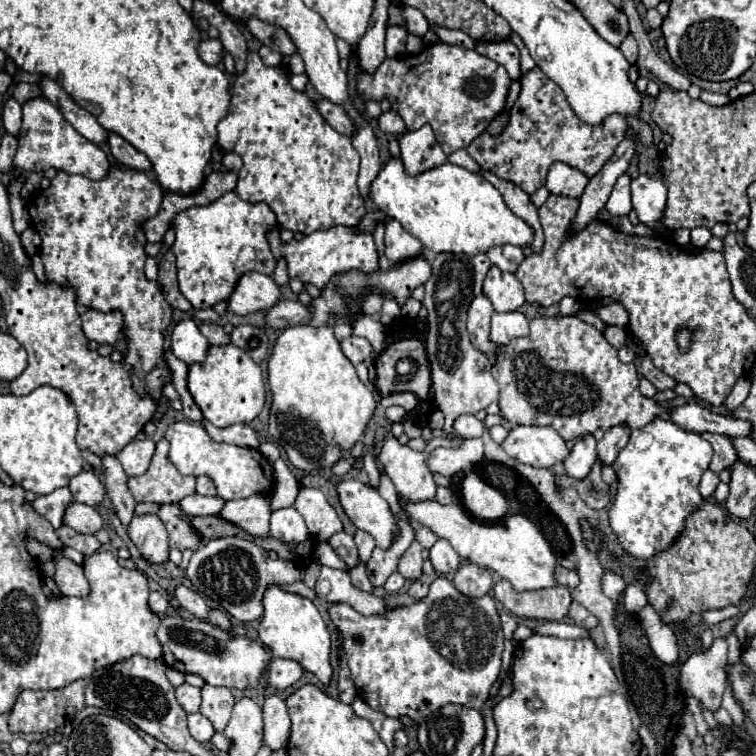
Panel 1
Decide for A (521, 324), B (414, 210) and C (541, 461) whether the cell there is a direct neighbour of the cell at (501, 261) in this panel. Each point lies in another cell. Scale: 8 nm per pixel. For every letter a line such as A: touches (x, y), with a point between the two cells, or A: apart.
A: apart
B: touches (503, 245)
C: apart

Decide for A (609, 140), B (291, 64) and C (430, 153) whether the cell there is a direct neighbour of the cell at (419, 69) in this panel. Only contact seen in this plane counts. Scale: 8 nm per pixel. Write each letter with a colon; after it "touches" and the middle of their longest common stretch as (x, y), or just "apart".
A: touches (476, 138)
B: apart
C: touches (434, 136)

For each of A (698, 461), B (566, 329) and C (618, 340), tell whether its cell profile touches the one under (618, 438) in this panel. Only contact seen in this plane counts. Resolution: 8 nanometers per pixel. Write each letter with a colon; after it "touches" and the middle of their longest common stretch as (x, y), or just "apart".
A: touches (622, 448)
B: touches (616, 426)
C: apart

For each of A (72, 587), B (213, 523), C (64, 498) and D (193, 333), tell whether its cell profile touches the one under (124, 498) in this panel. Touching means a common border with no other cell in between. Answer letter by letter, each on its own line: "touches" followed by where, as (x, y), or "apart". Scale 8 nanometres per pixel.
A: apart
B: apart
C: apart
D: apart

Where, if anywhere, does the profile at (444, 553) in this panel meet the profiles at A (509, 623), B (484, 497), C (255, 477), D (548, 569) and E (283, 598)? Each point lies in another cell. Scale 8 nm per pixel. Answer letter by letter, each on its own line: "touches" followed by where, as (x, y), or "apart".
A: apart
B: apart
C: apart
D: touches (452, 547)
E: apart

